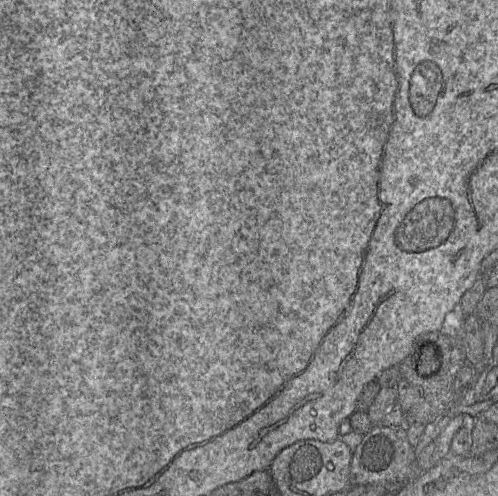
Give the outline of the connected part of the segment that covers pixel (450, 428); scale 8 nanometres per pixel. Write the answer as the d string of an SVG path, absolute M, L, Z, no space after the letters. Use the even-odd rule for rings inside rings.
M464 415L454 417L441 433L417 455L417 463L422 471L435 466L451 453L451 442L455 433L464 426Z

